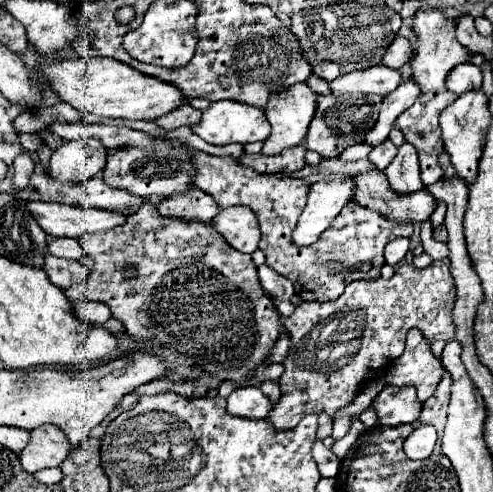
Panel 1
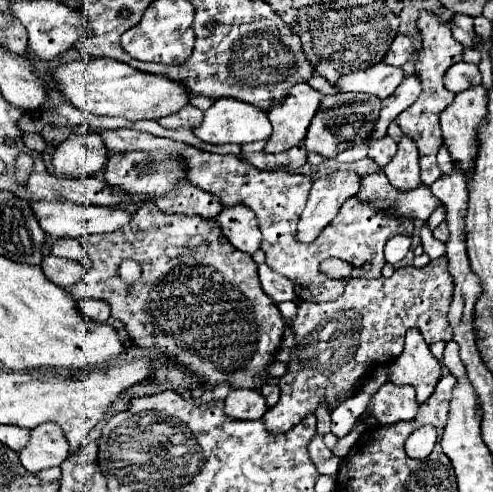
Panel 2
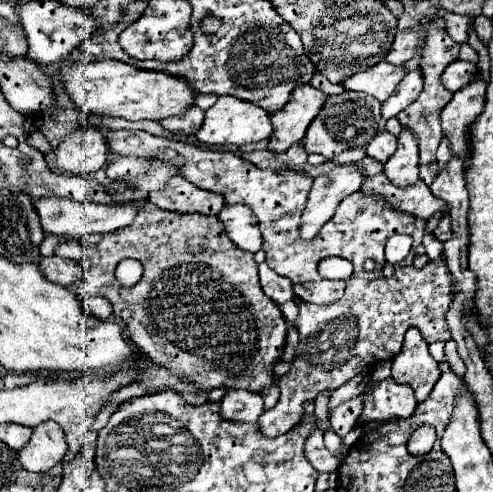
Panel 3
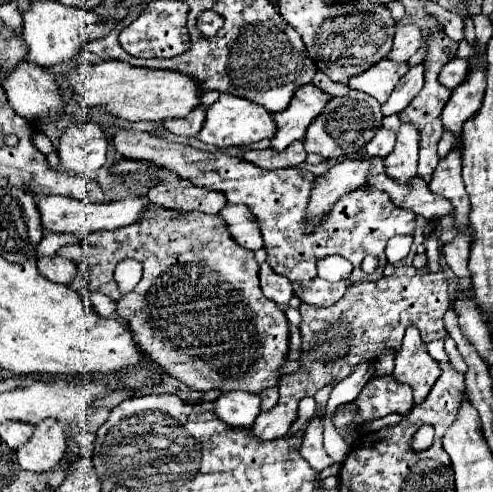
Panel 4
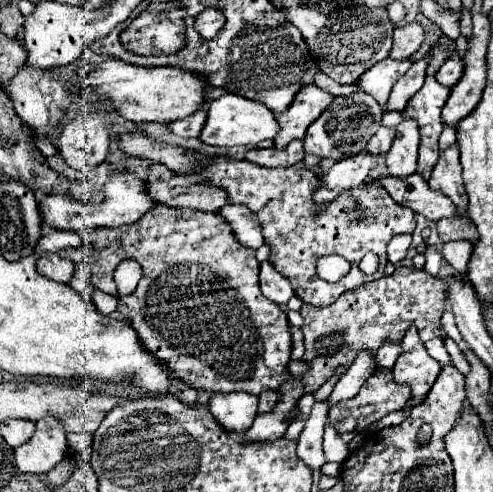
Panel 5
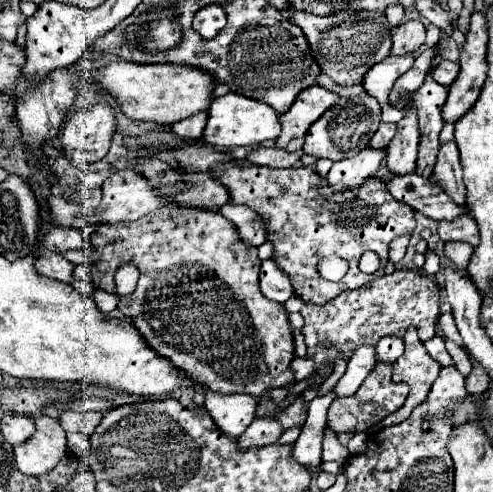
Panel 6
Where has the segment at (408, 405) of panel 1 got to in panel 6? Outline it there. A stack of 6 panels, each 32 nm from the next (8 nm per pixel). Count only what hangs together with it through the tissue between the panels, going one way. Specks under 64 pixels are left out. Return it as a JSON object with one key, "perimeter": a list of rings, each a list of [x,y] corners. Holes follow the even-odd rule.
{"perimeter":[[[378,362],[354,396],[336,398],[332,402],[328,410],[328,426],[336,430],[338,434],[340,432],[364,432],[374,422],[380,422],[390,412],[402,408],[402,404],[406,402],[406,396],[408,396],[408,384],[392,382],[392,366]]]}

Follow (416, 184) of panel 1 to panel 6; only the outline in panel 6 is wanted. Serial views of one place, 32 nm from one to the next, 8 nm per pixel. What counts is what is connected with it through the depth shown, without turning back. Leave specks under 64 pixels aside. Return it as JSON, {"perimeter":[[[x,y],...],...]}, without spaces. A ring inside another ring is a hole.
{"perimeter":[[[410,100],[406,102],[404,118],[398,122],[396,136],[386,150],[388,170],[396,176],[406,176],[406,174],[414,172],[414,168],[416,168],[420,132],[418,132],[418,120],[416,120],[416,116],[412,116],[412,112],[408,112],[408,108],[410,108]]]}

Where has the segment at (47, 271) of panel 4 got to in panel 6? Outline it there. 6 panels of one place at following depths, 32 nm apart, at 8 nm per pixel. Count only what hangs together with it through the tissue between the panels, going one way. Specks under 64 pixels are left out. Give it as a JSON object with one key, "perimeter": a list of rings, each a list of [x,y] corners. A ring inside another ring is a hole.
{"perimeter":[[[42,248],[40,256],[36,258],[36,270],[38,270],[38,274],[48,276],[52,280],[72,284],[74,264],[68,262],[68,260],[64,260],[64,256],[58,254],[58,252],[50,252],[50,250]]]}

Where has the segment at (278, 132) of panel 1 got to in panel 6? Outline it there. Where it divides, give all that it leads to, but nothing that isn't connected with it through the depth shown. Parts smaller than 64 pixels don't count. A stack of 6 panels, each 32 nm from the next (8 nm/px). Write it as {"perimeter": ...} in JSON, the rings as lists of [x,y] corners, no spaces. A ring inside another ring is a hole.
{"perimeter":[[[308,86],[304,88],[288,112],[280,114],[278,120],[282,124],[282,132],[276,138],[278,148],[286,148],[286,144],[292,138],[304,138],[310,124],[316,122],[336,100],[338,96],[334,92],[328,92],[320,86]]]}

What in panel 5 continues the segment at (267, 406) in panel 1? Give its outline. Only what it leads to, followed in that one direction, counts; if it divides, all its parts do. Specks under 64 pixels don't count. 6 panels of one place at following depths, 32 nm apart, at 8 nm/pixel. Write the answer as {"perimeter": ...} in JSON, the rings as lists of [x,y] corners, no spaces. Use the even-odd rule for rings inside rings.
{"perimeter":[[[248,392],[214,394],[210,400],[214,418],[230,432],[246,432],[258,414],[258,396]]]}

